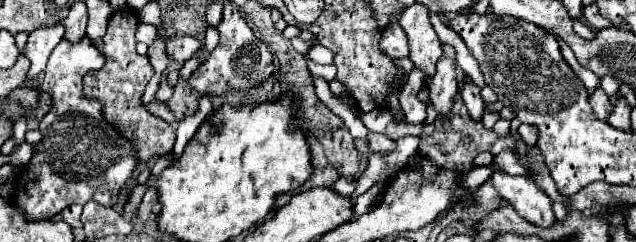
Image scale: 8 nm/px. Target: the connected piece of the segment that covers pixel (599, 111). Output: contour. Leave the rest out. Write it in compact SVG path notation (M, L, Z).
M597 87L591 95L589 95L589 103L593 107L593 113L597 119L601 121L607 121L607 117L611 115L611 103L609 103L609 97L605 95L605 91L601 87Z

